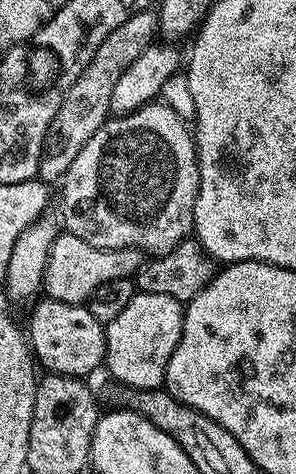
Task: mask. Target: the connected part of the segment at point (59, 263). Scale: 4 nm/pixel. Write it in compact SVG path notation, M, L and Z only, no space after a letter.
M60 233L52 242L52 248L48 254L42 291L49 299L84 305L87 304L90 293L98 289L98 285L106 285L106 281L132 279L145 262L145 252L137 247L102 249L82 241L82 237Z

